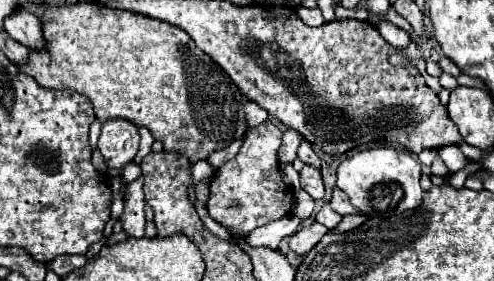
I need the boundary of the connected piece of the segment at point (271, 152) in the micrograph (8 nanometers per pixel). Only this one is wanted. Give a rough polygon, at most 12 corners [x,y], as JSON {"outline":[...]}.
{"outline":[[248,131],[210,181],[214,221],[234,235],[290,215],[282,131]]}

